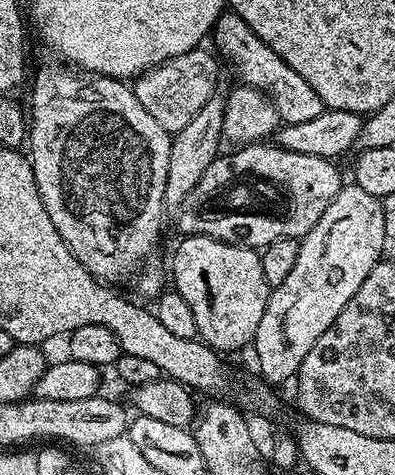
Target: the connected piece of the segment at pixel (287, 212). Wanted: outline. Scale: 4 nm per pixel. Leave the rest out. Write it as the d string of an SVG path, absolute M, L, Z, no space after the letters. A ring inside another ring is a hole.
M254 142L238 147L233 151L237 152L231 153L230 156L218 155L217 159L211 162L211 166L207 166L207 170L203 170L203 178L199 178L199 182L195 182L195 190L191 190L191 194L187 194L187 198L183 198L181 207L176 209L177 228L181 234L185 236L210 236L228 244L242 244L244 248L256 248L258 250L266 248L271 242L275 242L279 238L297 240L308 234L311 228L315 226L319 218L322 217L324 210L331 204L332 199L339 194L343 185L343 179L337 173L336 167L338 165L331 160L315 158L315 154L295 154L295 150L283 150L280 144L276 142Z

